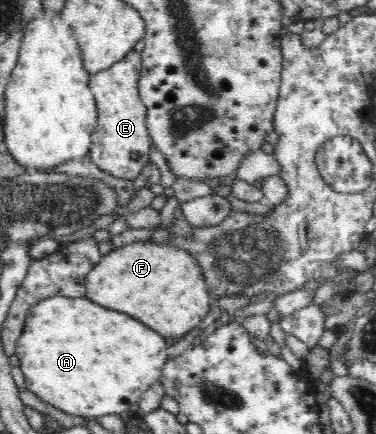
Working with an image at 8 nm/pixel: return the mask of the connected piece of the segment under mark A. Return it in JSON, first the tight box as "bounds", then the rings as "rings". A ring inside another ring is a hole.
{"bounds":[16,296,168,416],"rings":[[[51,296],[27,310],[25,326],[18,341],[16,355],[24,373],[27,389],[40,400],[76,416],[104,416],[128,411],[130,404],[138,404],[142,394],[161,380],[168,361],[168,344],[158,332],[141,324],[123,312],[104,308],[87,296],[66,298]]]}

